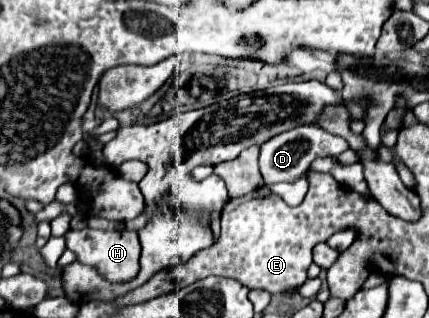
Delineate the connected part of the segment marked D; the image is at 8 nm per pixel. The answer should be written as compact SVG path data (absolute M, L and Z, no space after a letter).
M318 125L316 127L296 127L292 131L286 131L284 135L272 137L268 143L260 147L260 173L264 177L264 183L278 183L278 181L292 183L308 171L310 163L316 157L340 155L342 149L346 149L346 141L340 135L332 135Z

